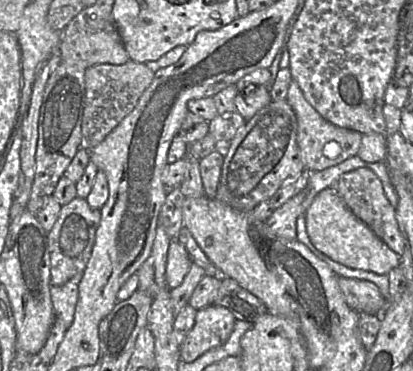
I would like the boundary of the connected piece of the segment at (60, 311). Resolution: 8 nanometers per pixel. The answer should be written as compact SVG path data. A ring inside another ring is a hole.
M77 274L61 286L52 285L51 300L57 320L68 329L73 322L78 300L78 285L82 274Z

